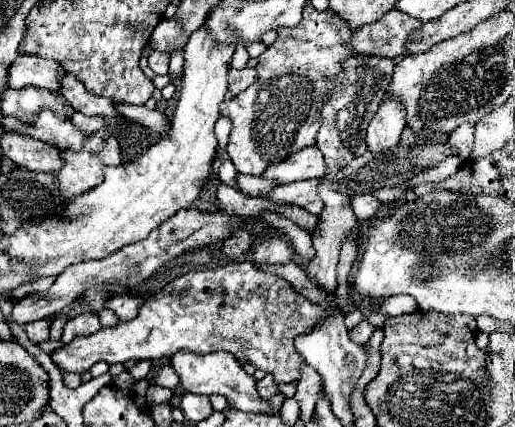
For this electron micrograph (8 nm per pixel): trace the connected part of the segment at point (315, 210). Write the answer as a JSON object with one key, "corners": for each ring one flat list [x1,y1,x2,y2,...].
{"corners":[[319,178,283,184,283,186,277,186,269,196,263,196,263,198,275,200,275,202,291,202,291,204,305,208,311,214,321,214,325,208,325,202,317,196,317,186,319,186]]}

